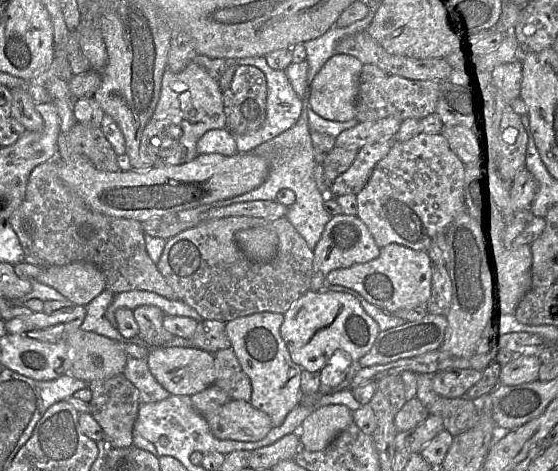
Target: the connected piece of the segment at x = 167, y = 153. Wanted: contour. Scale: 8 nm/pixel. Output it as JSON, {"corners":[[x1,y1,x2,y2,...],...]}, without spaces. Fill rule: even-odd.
{"corners":[[195,63,189,64,179,73,167,68,163,75,158,104,145,127,149,129,145,154,156,167,186,163,199,155,196,144,207,131,225,128,226,116,218,82],[185,91,191,94,188,104,182,104,179,99,179,95]]}

